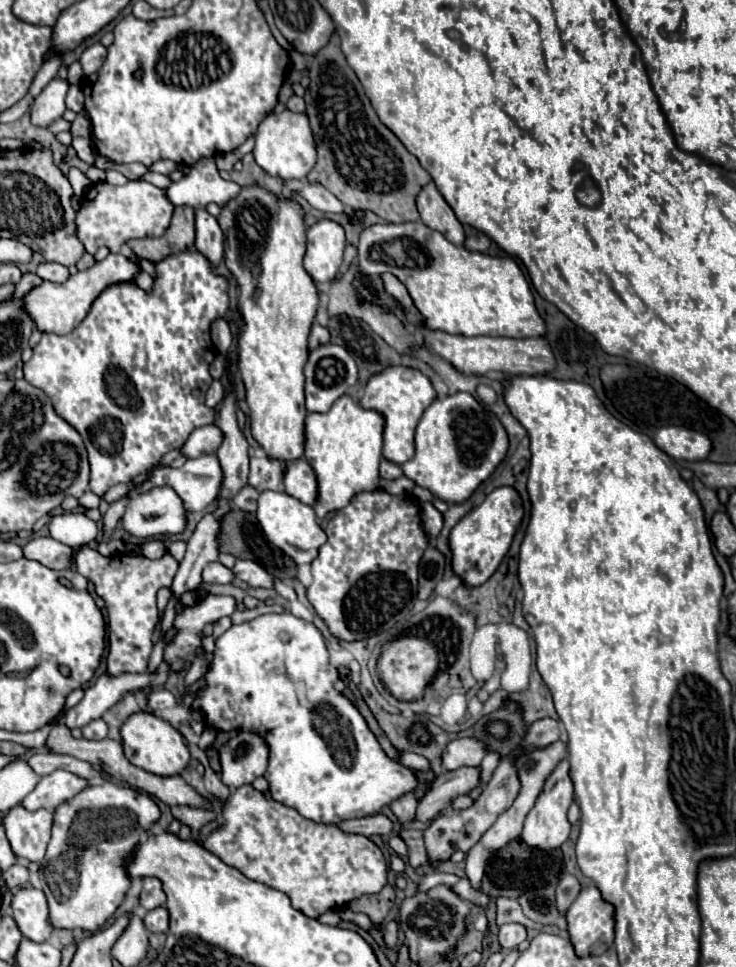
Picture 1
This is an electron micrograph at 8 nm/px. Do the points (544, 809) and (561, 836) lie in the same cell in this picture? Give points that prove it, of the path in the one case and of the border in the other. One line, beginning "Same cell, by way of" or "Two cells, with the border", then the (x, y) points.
Same cell, by way of (553, 825)

